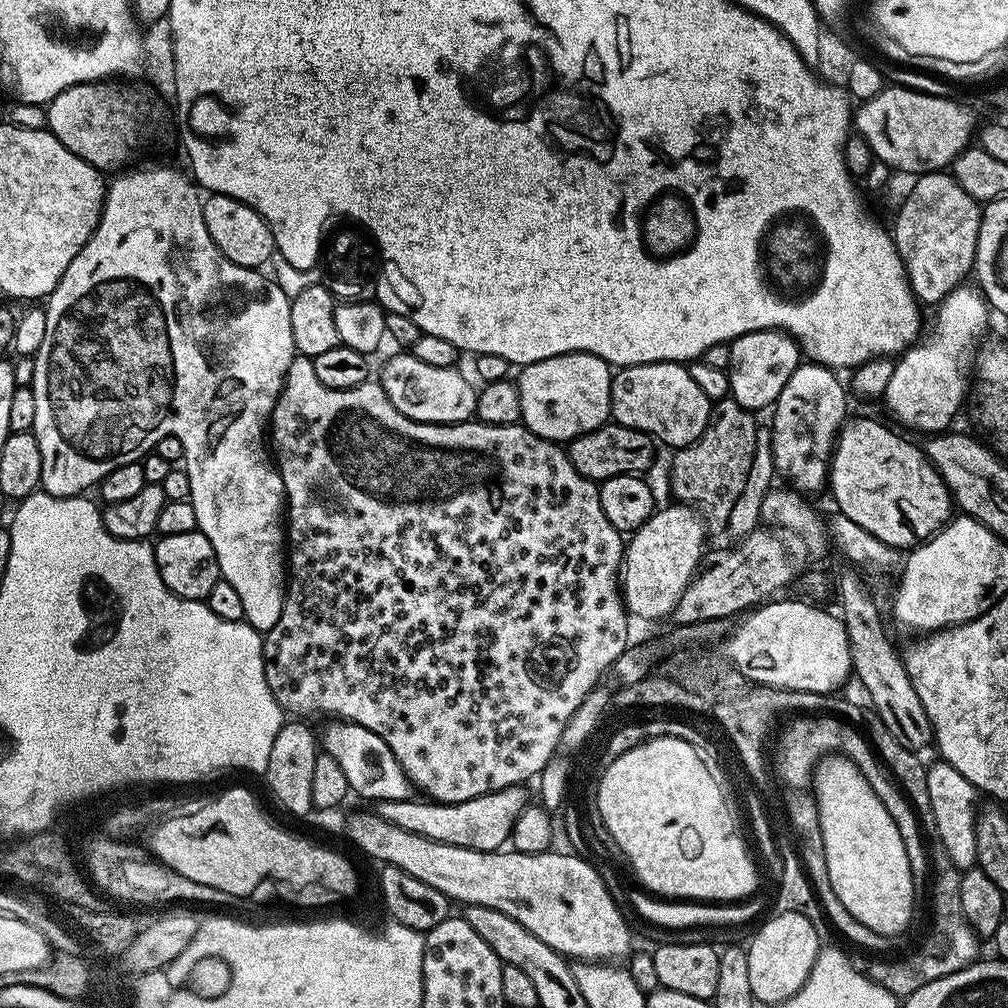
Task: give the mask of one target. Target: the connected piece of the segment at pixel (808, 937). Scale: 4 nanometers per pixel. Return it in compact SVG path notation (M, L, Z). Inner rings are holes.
M775 913L756 932L756 937L746 944L750 962L750 990L761 1005L778 1006L790 998L810 978L810 970L818 958L822 939L801 913Z

